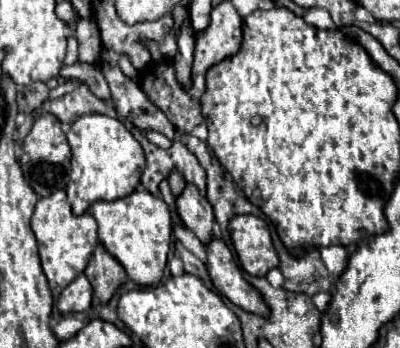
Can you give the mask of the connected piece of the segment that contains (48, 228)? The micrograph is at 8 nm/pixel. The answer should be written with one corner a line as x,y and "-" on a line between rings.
63,190
53,192
47,198
41,198
35,206
33,218
31,218
31,228
37,236
39,244
39,254
41,254
41,266
43,272
53,286
69,286
87,266
91,260
91,254
97,246
97,222
95,218
85,212
81,216
75,216
71,212
71,204
65,196

